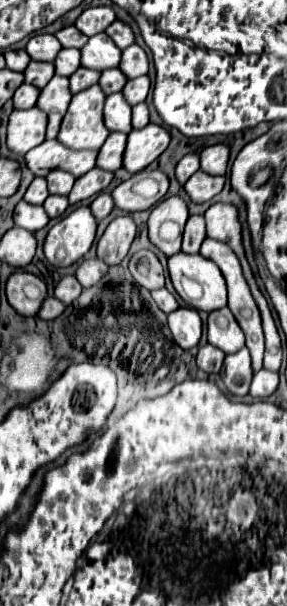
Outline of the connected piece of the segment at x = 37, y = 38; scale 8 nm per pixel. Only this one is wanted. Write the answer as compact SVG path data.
M39 33L33 35L27 43L27 53L33 61L55 61L57 53L61 51L61 43L55 39L55 35Z

